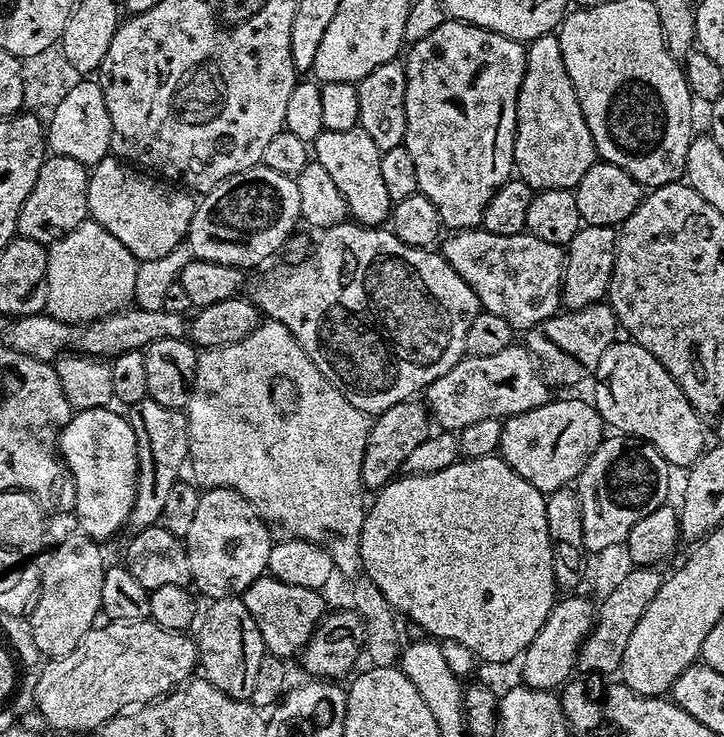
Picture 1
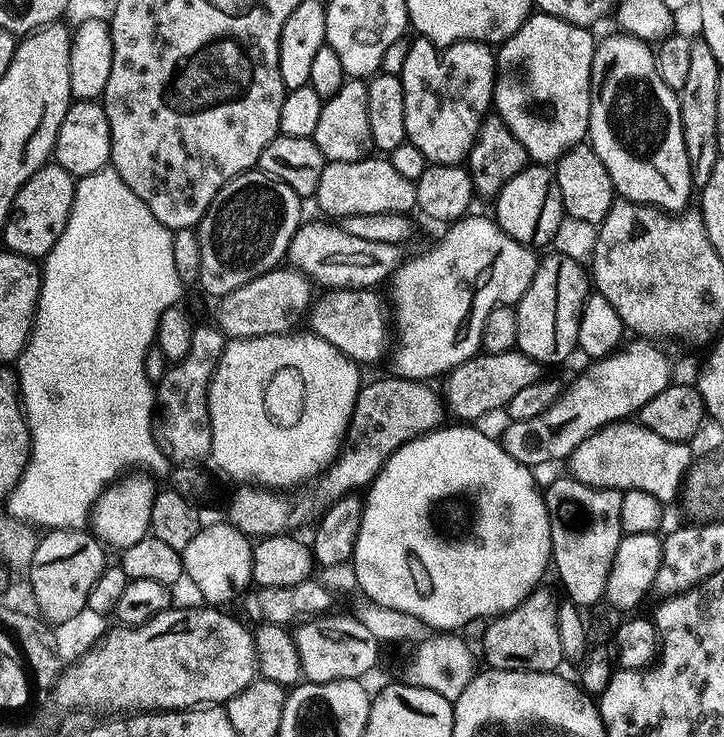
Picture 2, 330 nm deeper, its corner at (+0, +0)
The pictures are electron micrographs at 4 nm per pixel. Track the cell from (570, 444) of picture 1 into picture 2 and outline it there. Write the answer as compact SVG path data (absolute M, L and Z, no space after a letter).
M639 422L607 424L591 432L573 450L570 476L592 488L646 490L646 494L654 494L654 498L668 506L675 496L677 499L681 495L684 477L694 462L694 455L688 448L691 447L687 443L662 438Z

